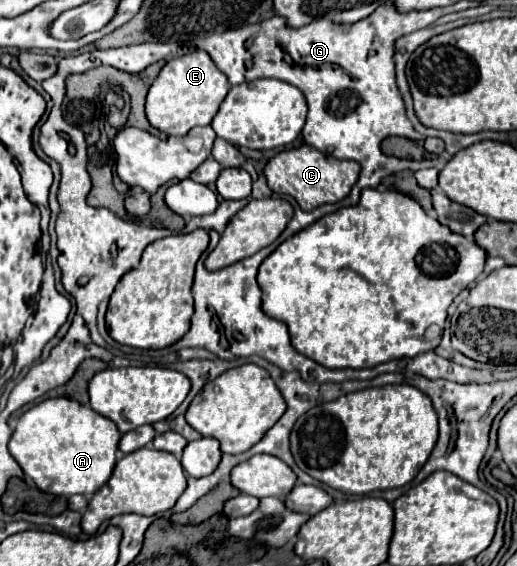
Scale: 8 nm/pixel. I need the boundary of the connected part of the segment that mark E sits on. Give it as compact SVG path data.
M194 51L170 59L154 79L146 97L146 117L152 127L168 135L184 135L196 125L210 125L220 103L230 91L230 83L204 51Z

